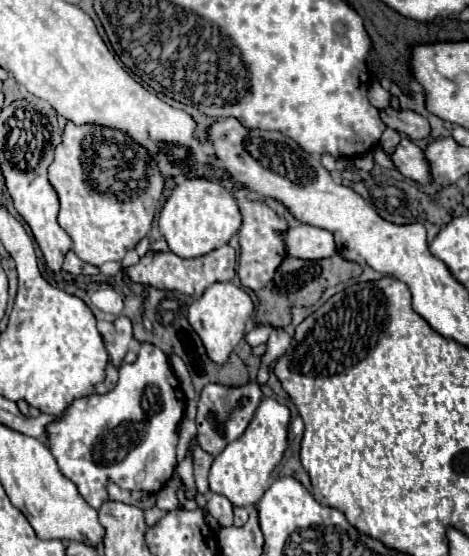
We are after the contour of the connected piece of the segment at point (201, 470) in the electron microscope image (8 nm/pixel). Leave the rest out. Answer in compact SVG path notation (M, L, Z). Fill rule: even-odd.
M198 445L192 447L192 459L194 459L194 477L196 477L196 487L200 493L208 493L208 467L212 465L212 455L204 453Z

